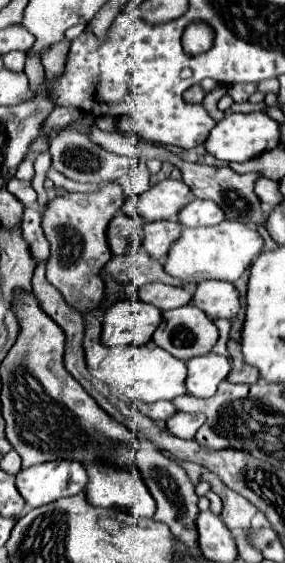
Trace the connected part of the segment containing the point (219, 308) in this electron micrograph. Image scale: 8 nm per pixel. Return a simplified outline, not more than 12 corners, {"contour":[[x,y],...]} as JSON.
{"contour":[[203,281],[195,305],[211,319],[233,319],[241,307],[233,283]]}

